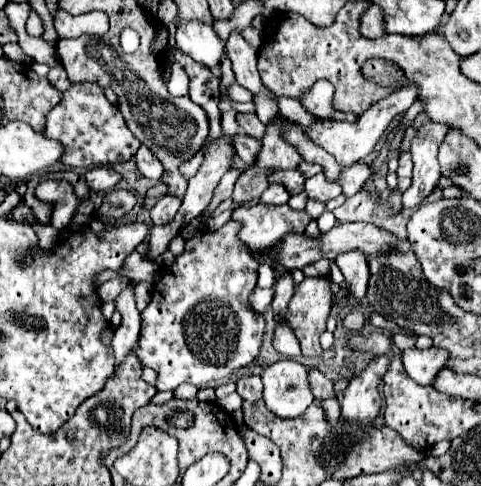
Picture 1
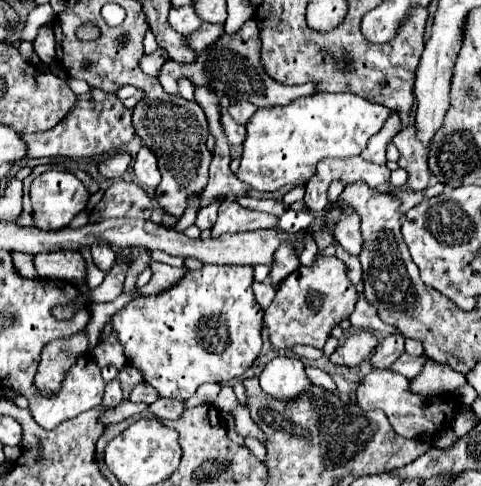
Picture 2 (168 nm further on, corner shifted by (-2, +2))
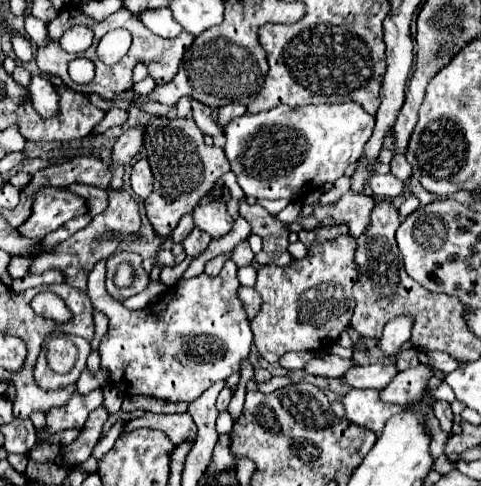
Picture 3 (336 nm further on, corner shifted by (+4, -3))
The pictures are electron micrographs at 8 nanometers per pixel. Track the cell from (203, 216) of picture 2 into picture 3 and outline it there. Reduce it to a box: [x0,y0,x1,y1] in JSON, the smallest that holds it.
[183,227,211,257]

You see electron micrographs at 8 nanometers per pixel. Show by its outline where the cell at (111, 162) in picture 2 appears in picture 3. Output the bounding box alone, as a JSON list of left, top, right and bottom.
[111,127,143,165]

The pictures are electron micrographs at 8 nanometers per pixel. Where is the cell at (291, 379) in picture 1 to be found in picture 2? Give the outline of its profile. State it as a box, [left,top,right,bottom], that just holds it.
[259,356,311,400]

